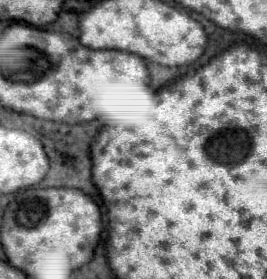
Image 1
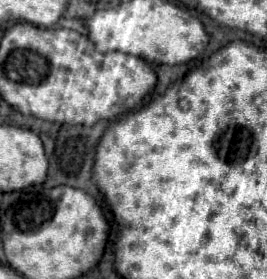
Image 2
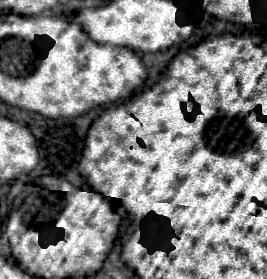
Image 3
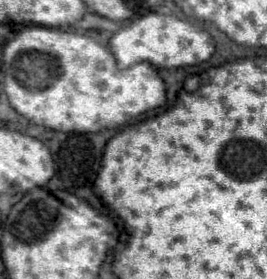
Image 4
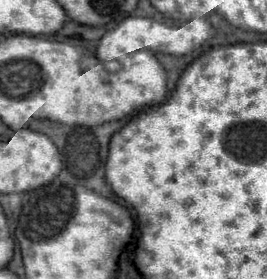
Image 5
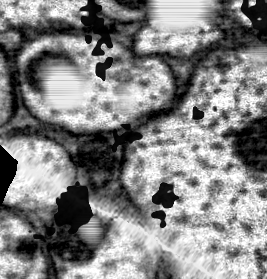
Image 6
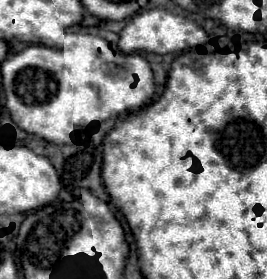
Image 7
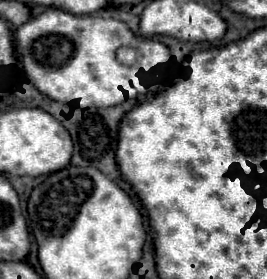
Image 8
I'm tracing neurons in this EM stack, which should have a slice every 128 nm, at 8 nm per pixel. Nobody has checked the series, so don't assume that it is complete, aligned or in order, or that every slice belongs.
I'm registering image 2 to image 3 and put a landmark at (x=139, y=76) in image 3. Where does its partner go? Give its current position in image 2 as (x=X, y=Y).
(x=154, y=86)

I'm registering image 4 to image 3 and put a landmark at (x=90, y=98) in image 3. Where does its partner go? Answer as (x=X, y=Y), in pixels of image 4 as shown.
(x=103, y=116)

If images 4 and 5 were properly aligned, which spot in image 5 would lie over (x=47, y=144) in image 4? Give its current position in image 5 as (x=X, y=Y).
(x=48, y=140)

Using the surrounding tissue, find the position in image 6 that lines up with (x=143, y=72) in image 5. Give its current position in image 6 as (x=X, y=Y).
(x=151, y=78)

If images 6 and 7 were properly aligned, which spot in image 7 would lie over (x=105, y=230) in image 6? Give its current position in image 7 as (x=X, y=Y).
(x=66, y=235)

